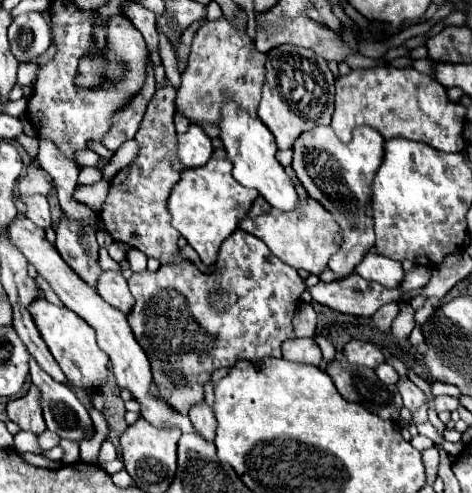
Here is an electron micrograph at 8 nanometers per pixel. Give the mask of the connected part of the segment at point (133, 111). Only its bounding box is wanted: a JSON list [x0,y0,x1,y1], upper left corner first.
[103,61,155,151]

